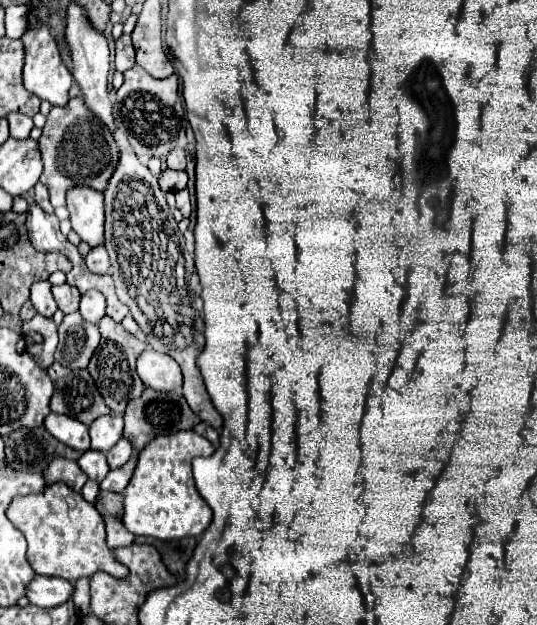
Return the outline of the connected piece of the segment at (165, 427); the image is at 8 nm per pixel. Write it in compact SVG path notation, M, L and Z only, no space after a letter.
M147 387L139 399L133 399L133 401L127 403L123 437L131 441L135 451L141 451L153 437L171 435L171 433L177 433L177 431L183 431L183 429L191 429L199 421L201 419L189 409L189 405L187 405L187 401L183 399L181 393L175 393L175 391L161 393L161 391Z

